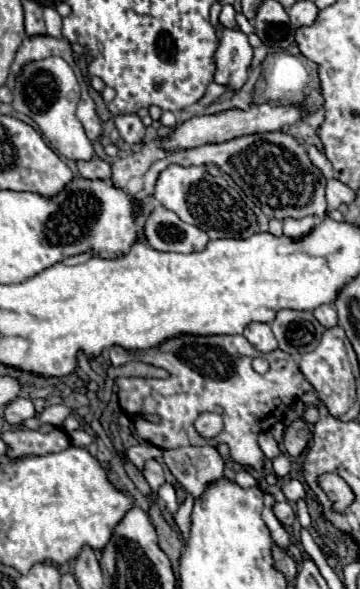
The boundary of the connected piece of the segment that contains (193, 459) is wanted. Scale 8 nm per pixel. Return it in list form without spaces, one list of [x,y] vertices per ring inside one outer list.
[[[183,446],[177,450],[165,450],[163,460],[171,474],[187,488],[197,500],[205,494],[205,488],[223,478],[225,462],[211,446]]]

